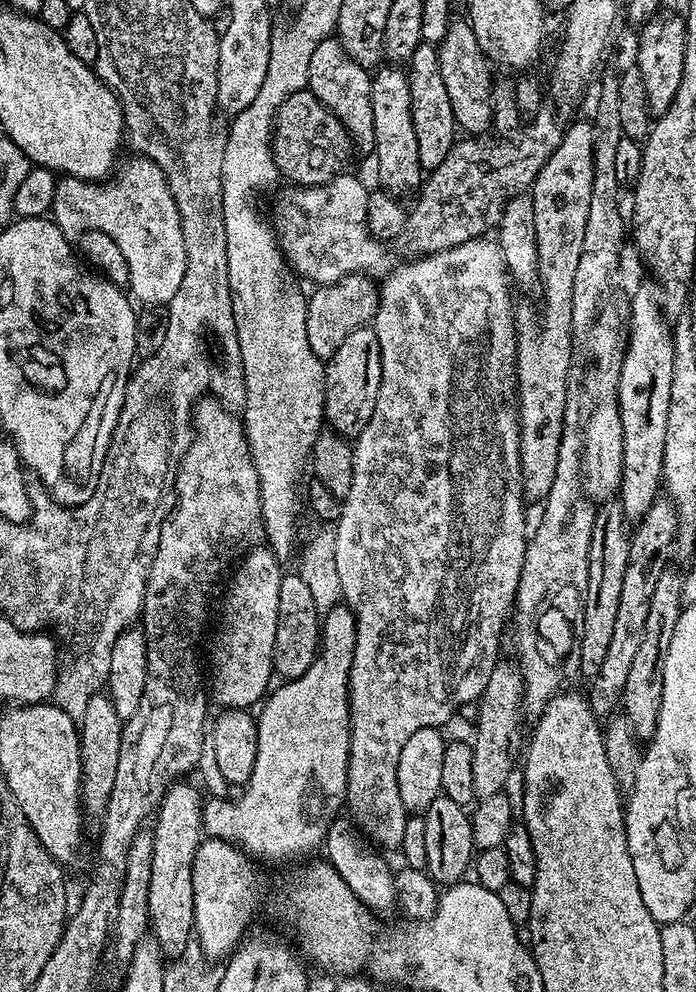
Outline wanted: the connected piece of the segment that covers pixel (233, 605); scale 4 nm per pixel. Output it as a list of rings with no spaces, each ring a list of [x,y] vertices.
[[[257,546],[235,569],[236,577],[224,600],[224,617],[212,644],[210,692],[221,709],[251,709],[251,704],[259,705],[265,699],[273,683],[274,634],[278,634],[278,586],[282,575],[279,567],[271,548]]]

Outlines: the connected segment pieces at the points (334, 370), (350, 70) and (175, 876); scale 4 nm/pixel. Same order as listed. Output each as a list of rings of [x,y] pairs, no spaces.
[[[372,326],[354,330],[324,365],[324,419],[331,431],[345,438],[355,438],[366,430],[378,402],[382,366],[376,333]]]
[[[329,38],[324,40],[314,50],[310,57],[310,78],[307,91],[313,92],[331,110],[334,118],[344,128],[351,143],[362,151],[371,153],[374,142],[374,110],[370,110],[370,90],[372,76],[369,69],[361,66],[357,60],[352,60],[340,45],[339,40]]]
[[[177,782],[169,788],[154,814],[154,862],[150,862],[150,910],[148,926],[151,939],[166,958],[184,953],[194,936],[194,886],[192,863],[204,831],[202,795],[192,784]]]

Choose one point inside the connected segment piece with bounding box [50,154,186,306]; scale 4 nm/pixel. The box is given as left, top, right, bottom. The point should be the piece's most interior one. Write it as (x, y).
(137, 210)

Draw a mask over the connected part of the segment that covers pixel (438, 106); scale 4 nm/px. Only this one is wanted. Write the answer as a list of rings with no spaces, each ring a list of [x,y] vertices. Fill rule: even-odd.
[[[421,42],[406,65],[412,99],[414,134],[418,138],[418,162],[424,170],[437,168],[458,140],[454,110],[450,110],[450,98],[446,94],[446,85],[442,82],[442,70],[438,66],[436,50],[437,45]]]

